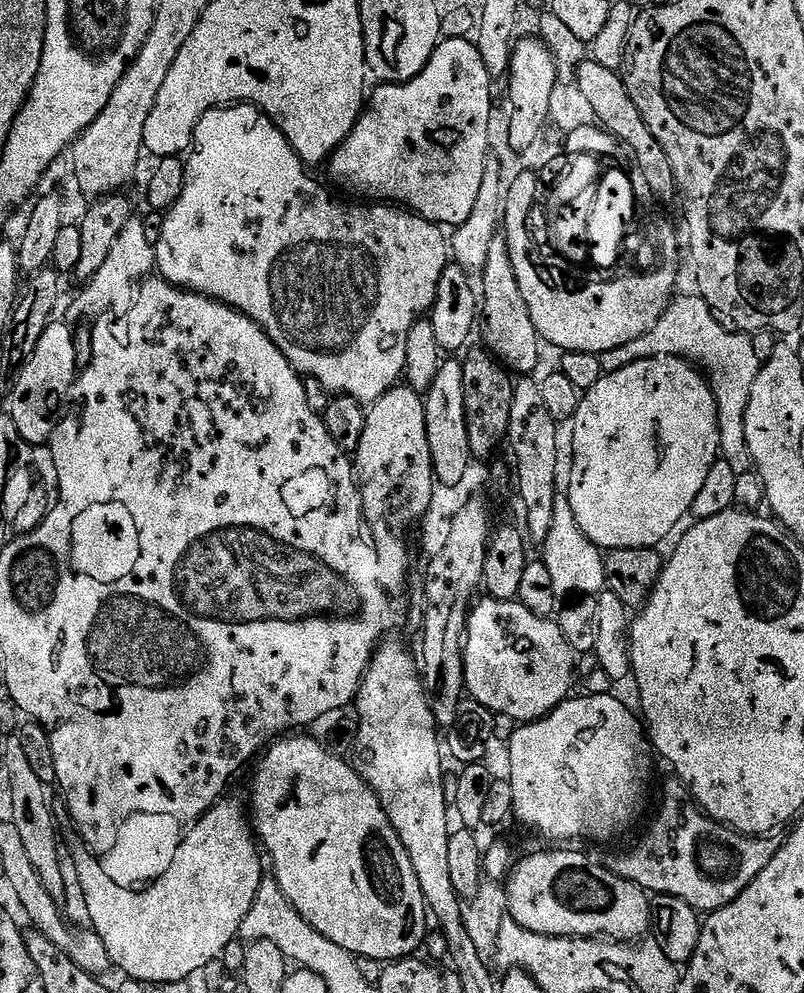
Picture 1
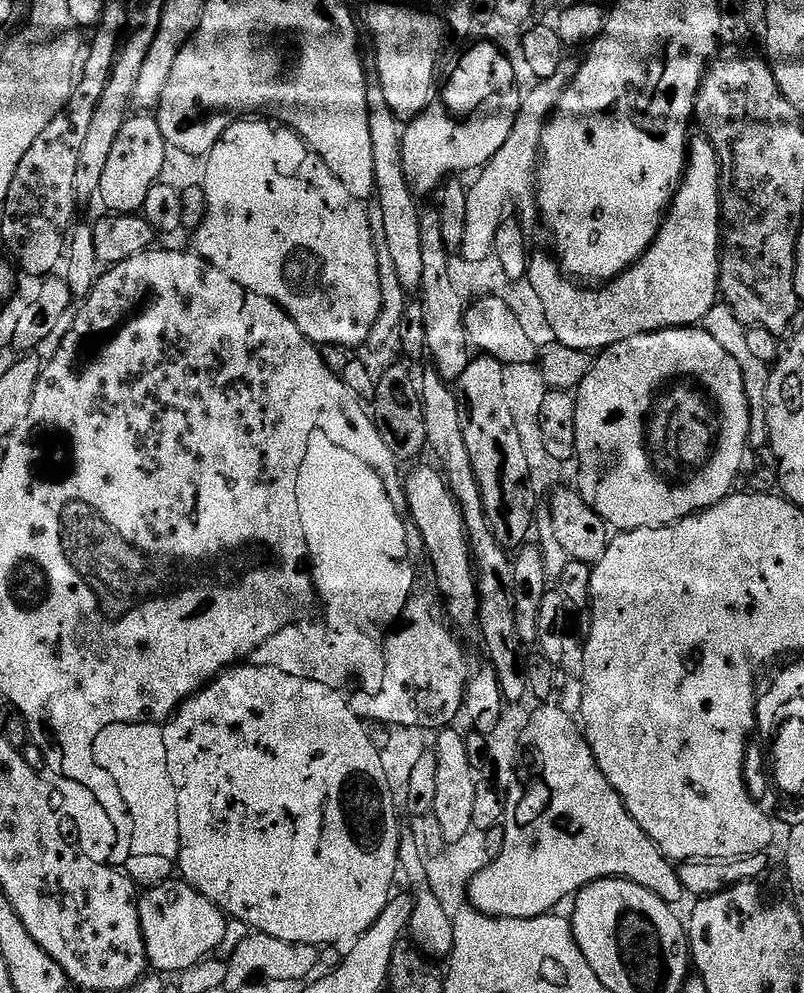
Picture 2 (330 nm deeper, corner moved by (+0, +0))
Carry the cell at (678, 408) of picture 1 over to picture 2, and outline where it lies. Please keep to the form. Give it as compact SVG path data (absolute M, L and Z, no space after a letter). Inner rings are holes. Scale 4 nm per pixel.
M703 327L667 328L661 332L638 334L638 338L626 338L614 346L603 349L593 359L592 368L575 389L577 424L577 462L579 464L579 493L582 499L608 524L609 529L633 532L643 528L662 528L665 524L677 524L696 512L704 512L710 506L722 502L733 495L734 478L744 471L744 457L750 449L750 418L752 408L746 398L746 386L738 362L722 350L719 342L714 342Z

